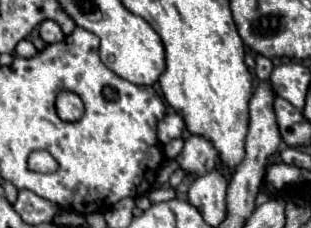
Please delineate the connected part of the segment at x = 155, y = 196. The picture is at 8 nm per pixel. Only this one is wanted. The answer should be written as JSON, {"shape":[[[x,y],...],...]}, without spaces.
{"shape":[[[160,188],[153,189],[149,192],[149,198],[152,204],[156,204],[163,201],[169,201],[176,197],[175,190],[173,188]]]}

